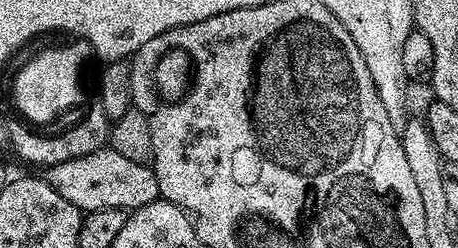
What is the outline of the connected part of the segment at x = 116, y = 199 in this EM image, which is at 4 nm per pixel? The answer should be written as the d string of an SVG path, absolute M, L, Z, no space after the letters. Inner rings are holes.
M109 146L98 148L93 154L81 158L71 158L69 162L57 162L46 169L45 179L65 202L73 202L80 212L86 214L93 210L122 208L134 210L149 206L149 202L160 199L157 174L151 164L129 162L129 158L117 154Z

